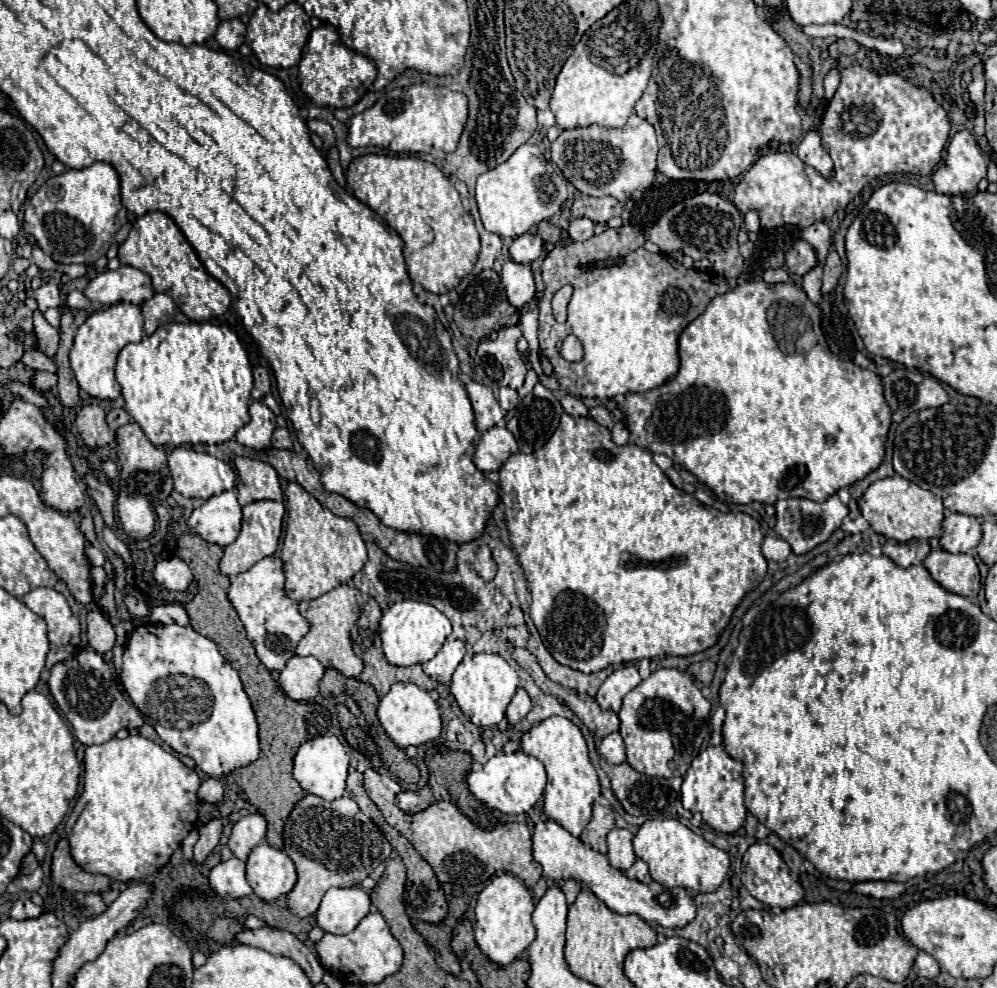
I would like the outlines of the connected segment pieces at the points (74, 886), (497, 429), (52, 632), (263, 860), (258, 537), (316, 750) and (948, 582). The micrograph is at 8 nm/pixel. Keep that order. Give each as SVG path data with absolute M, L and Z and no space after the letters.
M61 839L57 843L57 849L53 853L53 863L51 863L51 879L57 883L61 889L67 891L81 891L81 893L103 893L109 889L109 877L105 875L91 875L85 873L69 853L69 843L67 839Z
M495 425L481 435L473 461L483 473L499 471L513 453L517 453L517 441L513 433L505 425Z
M49 587L31 589L23 597L23 603L47 621L51 645L49 645L45 668L49 671L55 663L67 659L79 649L81 643L79 619L71 613L65 595Z
M265 841L251 849L247 859L247 881L253 893L265 901L287 895L295 881L293 861L279 849L271 849Z
M259 501L259 503L249 503L243 507L243 527L239 537L223 549L223 557L219 563L221 573L227 577L239 575L247 569L251 569L257 561L263 557L269 557L277 551L279 547L279 535L283 529L283 515L285 515L285 505L277 501Z
M323 735L305 741L297 755L295 755L295 767L293 777L299 781L305 793L313 793L325 801L335 801L345 793L345 779L348 776L349 755L341 741L335 735Z
M935 549L927 555L925 567L931 573L931 577L951 593L957 593L963 597L975 597L981 589L977 563L967 553L953 555L943 549Z

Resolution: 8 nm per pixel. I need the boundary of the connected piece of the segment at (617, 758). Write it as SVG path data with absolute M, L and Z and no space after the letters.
M611 733L601 739L599 743L599 755L607 763L623 763L625 761L625 743L619 733Z

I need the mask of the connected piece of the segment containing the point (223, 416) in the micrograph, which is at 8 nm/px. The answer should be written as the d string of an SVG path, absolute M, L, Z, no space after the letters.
M163 323L157 327L157 331L153 335L147 335L143 337L139 343L127 343L117 358L117 367L115 367L115 373L117 373L117 381L121 385L121 395L125 399L125 411L141 425L143 433L147 435L147 439L155 445L155 447L165 447L165 445L173 445L173 447L179 447L179 445L195 445L195 443L205 443L205 445L219 445L219 443L225 443L229 439L235 437L235 431L239 427L243 427L249 419L249 393L253 389L253 376L252 367L249 365L249 359L247 359L247 351L243 349L239 337L229 327L225 325L213 325L213 323Z

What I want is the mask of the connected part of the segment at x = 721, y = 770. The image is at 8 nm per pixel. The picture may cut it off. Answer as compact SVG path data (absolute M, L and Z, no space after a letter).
M723 745L707 747L693 759L687 775L683 777L683 785L681 785L683 807L691 813L701 813L703 821L711 829L719 833L735 833L745 823L745 815L747 815L747 809L743 805L745 787L743 787L741 771L743 771L743 763L729 757Z

